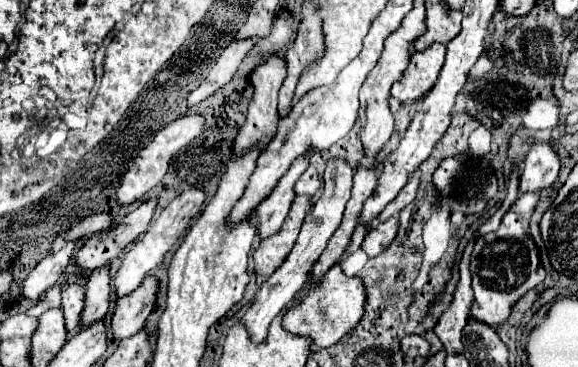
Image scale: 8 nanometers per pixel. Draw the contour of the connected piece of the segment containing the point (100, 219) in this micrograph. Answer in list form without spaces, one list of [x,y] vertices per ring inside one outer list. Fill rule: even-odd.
[[[98,213],[93,216],[87,216],[85,220],[81,220],[79,224],[75,224],[73,228],[69,228],[67,232],[59,234],[57,240],[53,242],[51,253],[59,251],[67,242],[71,240],[81,240],[87,238],[91,234],[97,234],[111,226],[112,218],[109,213]]]

